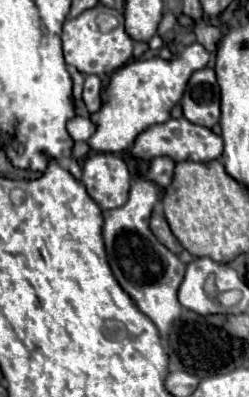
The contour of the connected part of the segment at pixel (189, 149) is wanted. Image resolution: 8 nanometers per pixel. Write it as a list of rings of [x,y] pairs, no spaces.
[[[170,118],[168,122],[154,124],[154,126],[146,128],[146,130],[134,140],[134,146],[132,146],[130,152],[132,152],[134,158],[142,158],[142,160],[154,160],[154,158],[158,158],[158,156],[168,156],[168,158],[172,158],[174,162],[180,162],[180,160],[210,162],[210,160],[216,160],[216,158],[222,154],[222,138],[216,136],[210,128],[192,124],[192,122],[188,122],[186,118],[178,118],[178,120]]]

